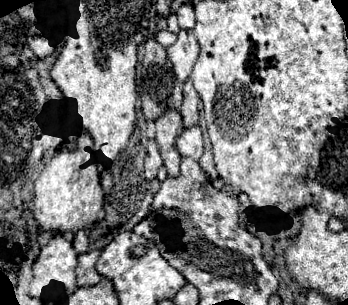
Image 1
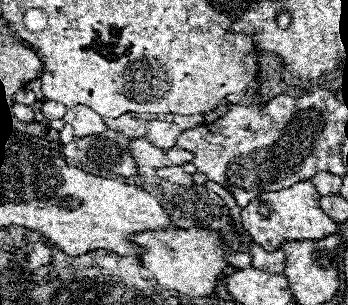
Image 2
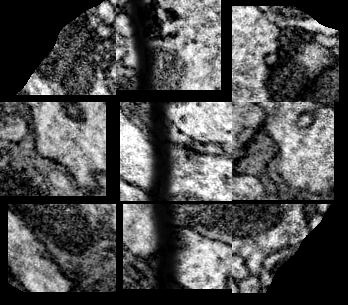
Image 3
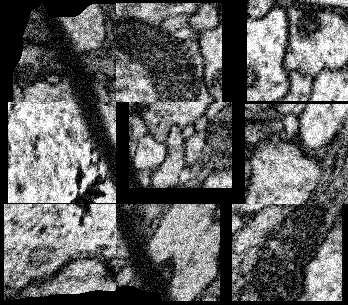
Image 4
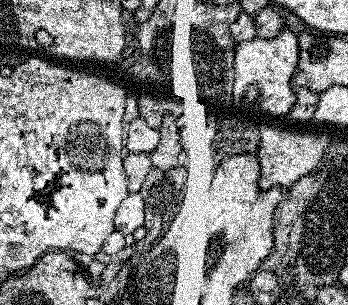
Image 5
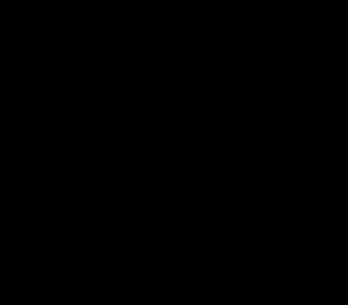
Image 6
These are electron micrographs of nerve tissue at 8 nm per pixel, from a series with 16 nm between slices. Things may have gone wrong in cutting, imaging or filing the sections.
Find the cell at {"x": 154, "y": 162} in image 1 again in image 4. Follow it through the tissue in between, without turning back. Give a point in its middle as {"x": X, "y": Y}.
{"x": 194, "y": 147}

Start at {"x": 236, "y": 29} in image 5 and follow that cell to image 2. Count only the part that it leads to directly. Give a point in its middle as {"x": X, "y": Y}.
{"x": 325, "y": 185}

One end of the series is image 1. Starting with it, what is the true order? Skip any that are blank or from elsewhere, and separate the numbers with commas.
1, 2, 3, 4, 5

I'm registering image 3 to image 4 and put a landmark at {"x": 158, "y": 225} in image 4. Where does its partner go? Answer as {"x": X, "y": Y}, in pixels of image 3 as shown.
{"x": 137, "y": 127}

